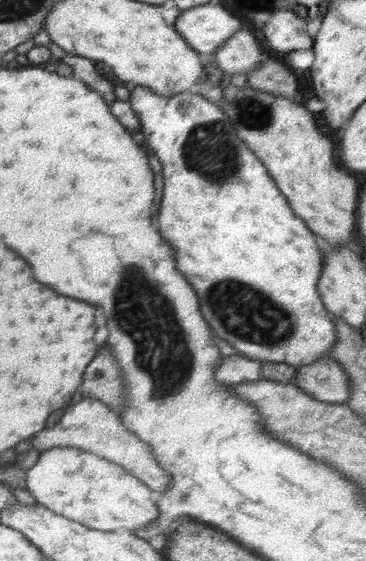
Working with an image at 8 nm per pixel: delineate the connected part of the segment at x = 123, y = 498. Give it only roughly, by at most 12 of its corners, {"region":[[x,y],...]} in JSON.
{"region":[[77,447],[41,452],[26,488],[98,531],[142,532],[152,490]]}

